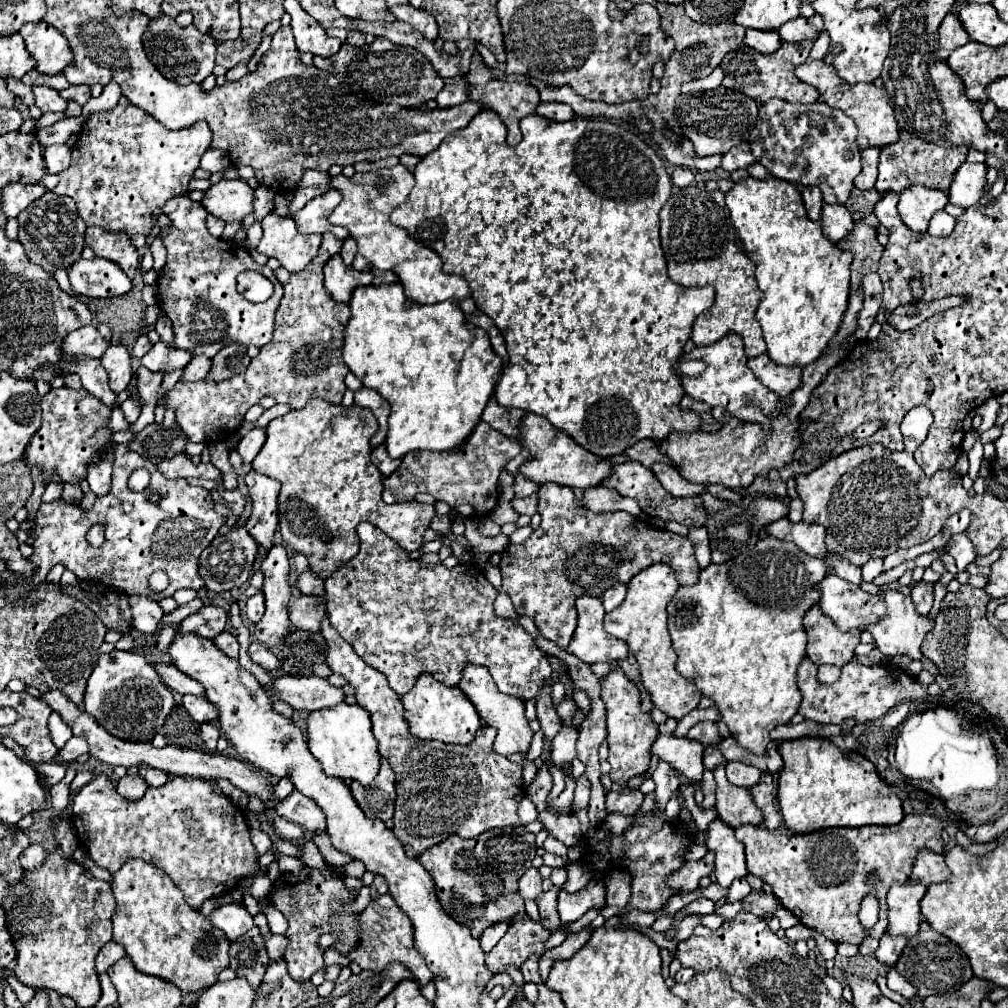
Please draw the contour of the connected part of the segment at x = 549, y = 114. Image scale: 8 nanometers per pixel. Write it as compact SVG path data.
M540 103L538 109L536 109L538 115L550 119L550 121L558 121L558 123L564 123L564 121L570 121L574 119L574 111L570 105L564 105L564 103Z

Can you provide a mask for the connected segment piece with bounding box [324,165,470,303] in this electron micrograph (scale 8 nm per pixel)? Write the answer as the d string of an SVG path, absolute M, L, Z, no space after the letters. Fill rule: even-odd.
M404 165L370 173L356 173L352 179L336 175L330 177L330 183L324 185L324 189L336 189L342 193L342 203L330 213L328 221L332 225L346 227L350 231L350 237L354 237L358 243L358 253L364 255L374 267L394 271L404 285L406 297L418 303L440 303L446 299L460 301L470 297L470 287L464 277L446 275L442 271L442 259L438 257L438 253L414 241L406 229L390 223L392 209L402 205L414 189L414 173Z

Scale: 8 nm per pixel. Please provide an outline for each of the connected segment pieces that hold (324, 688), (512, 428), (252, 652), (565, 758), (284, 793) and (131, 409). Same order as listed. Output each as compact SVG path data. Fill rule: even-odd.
M306 675L306 677L278 677L276 695L284 699L292 709L298 711L316 711L344 701L342 687L334 687L328 679Z
M492 397L484 409L484 415L482 415L482 421L486 421L490 427L498 429L502 435L506 437L512 437L512 439L520 439L520 423L522 423L522 417L526 415L526 411L522 409L508 409L508 407L502 407L498 405Z
M250 643L250 647L248 647L248 657L250 657L254 663L258 663L260 667L264 667L266 671L272 671L272 669L276 669L276 667L280 665L278 657L276 657L268 647L264 647L264 645L260 645L260 643Z
M560 729L552 741L552 761L562 767L564 763L571 763L576 759L576 741L578 729Z
M280 779L280 783L278 785L274 785L274 801L278 801L278 799L284 799L284 797L288 797L290 793L294 791L294 787L290 785L290 781L286 781L286 779Z
M126 399L122 405L120 405L120 409L122 409L122 413L124 413L124 417L126 417L126 421L132 425L136 419L138 419L138 415L140 415L140 407L138 407L138 403L136 401L132 401L132 399Z

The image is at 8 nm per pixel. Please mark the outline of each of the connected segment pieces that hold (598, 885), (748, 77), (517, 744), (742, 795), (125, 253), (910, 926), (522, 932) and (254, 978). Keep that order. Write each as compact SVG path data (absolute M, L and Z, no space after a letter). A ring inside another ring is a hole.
M592 879L582 891L568 893L560 891L558 895L558 913L564 925L578 921L590 909L604 909L606 907L606 885L604 881Z
M802 41L802 45L790 45L784 43L776 53L770 55L762 55L754 49L746 49L740 47L734 53L728 53L726 61L722 61L722 69L726 69L726 77L724 77L724 85L734 89L734 91L742 91L748 97L756 99L758 103L766 103L772 97L790 101L790 103L816 103L820 93L812 87L802 83L796 75L794 75L794 67L806 63L808 55L812 49L812 41Z
M468 665L464 669L464 675L462 675L462 681L458 685L462 691L466 691L466 697L474 703L474 707L478 709L480 713L480 719L494 727L498 731L496 735L496 741L494 741L494 749L500 753L500 755L512 755L512 753L528 753L530 749L530 741L534 737L534 731L530 729L528 725L528 719L524 715L524 701L518 701L516 697L510 697L510 695L504 695L498 691L498 687L494 685L494 679L490 675L490 671L482 665Z
M724 767L714 769L714 777L718 783L716 789L716 811L718 817L732 827L750 823L750 825L760 825L764 821L762 811L756 807L752 795L748 789L738 789L726 781Z
M88 227L86 229L86 245L94 251L96 257L118 263L122 267L122 271L130 279L134 279L134 275L140 267L140 255L132 247L130 237L126 233L112 233L108 229Z
M906 881L906 885L892 885L888 893L888 927L886 933L892 937L914 937L918 933L920 917L920 901L926 893L924 885L914 885Z
M520 911L510 921L508 933L485 955L485 963L494 974L504 972L508 965L520 967L532 955L542 957L548 937L548 929L544 929L538 921L530 919L526 911Z
M260 937L230 943L230 969L236 973L236 977L244 977L252 987L262 983L268 963L270 959Z

